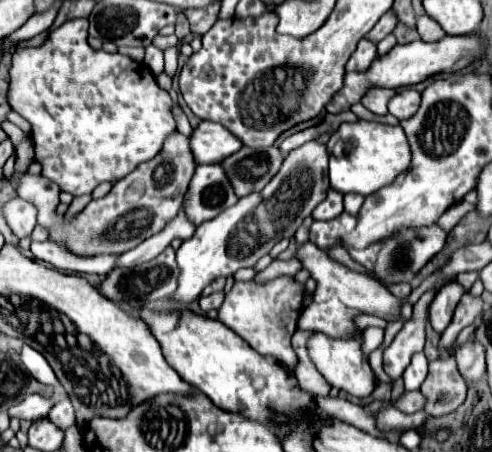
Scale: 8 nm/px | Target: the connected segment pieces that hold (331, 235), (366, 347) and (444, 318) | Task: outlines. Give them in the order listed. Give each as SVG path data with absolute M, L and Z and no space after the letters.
M341 213L339 217L331 221L313 221L311 225L311 241L319 249L327 249L333 245L339 245L341 235L349 233L357 225L357 217L349 217L347 213Z
M367 327L361 331L361 349L363 353L375 351L383 343L383 329L381 327Z
M453 281L453 283L445 285L433 299L431 309L429 309L429 323L435 329L435 333L441 335L447 329L447 325L451 323L453 311L461 299L461 293L465 293L465 289L457 281Z

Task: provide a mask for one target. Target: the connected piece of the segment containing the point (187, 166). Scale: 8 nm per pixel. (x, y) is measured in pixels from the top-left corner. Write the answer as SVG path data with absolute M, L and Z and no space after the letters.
M173 131L167 135L157 157L137 165L129 175L113 183L113 189L103 199L93 199L81 213L71 219L57 215L59 193L57 183L43 175L33 175L29 171L21 173L17 181L17 195L27 203L37 207L37 223L49 231L49 241L63 245L67 251L79 257L93 255L121 255L137 247L147 237L163 231L163 227L179 213L183 195L187 193L189 181L193 177L195 161L189 153L189 139Z

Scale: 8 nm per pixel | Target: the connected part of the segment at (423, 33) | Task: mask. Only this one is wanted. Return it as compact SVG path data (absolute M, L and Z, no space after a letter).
M427 15L417 17L417 33L423 41L439 41L441 37L445 37L445 31L441 29L441 25L437 25L437 21L433 21Z

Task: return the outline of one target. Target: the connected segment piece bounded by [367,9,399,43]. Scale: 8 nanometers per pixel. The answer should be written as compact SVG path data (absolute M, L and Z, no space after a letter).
M391 9L391 11L387 11L387 13L375 23L375 27L367 33L367 37L369 37L373 43L379 43L385 35L389 35L389 33L395 29L397 23L399 23L399 21L397 21L397 15L395 15L395 11Z

